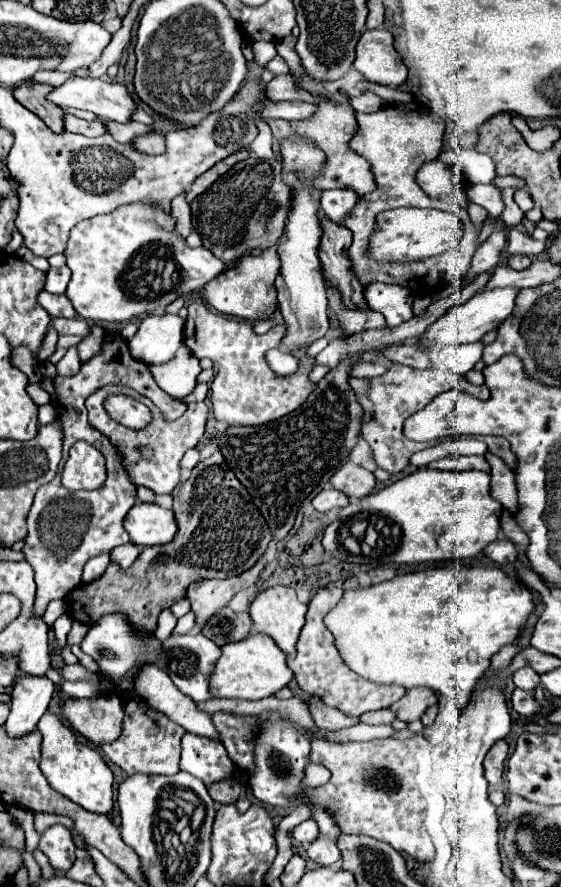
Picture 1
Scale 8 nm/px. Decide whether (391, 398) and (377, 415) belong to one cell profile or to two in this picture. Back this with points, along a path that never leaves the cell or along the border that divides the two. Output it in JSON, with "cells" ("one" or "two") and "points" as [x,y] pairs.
{"cells":"one","points":[[386,408]]}

